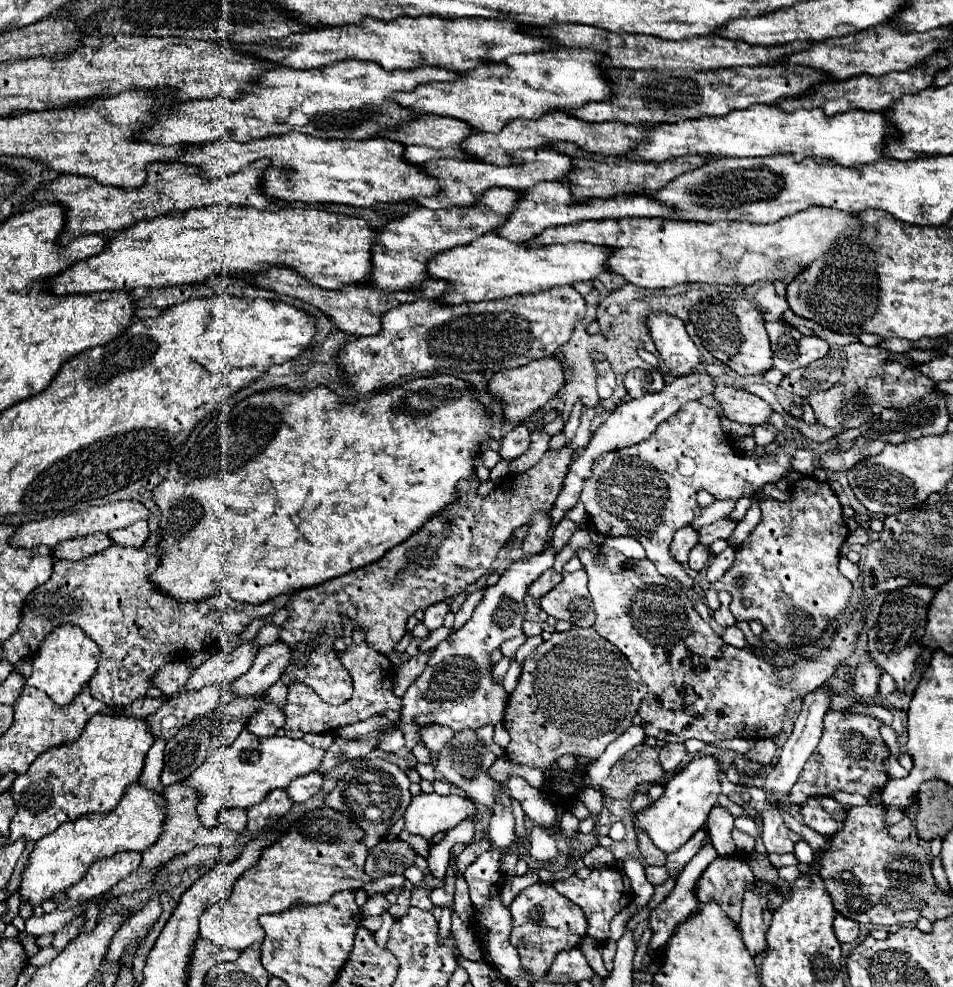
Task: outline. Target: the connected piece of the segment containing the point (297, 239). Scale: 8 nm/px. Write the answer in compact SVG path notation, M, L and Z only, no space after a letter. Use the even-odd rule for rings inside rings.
M207 206L185 212L173 212L173 216L159 216L153 220L141 220L115 236L111 236L103 252L71 264L61 274L47 280L47 290L55 296L63 294L93 294L105 290L129 292L133 288L161 288L183 286L203 282L215 272L261 272L263 268L289 268L299 276L311 280L321 288L343 288L351 284L363 284L371 272L371 240L375 230L361 218L345 214L329 214L315 208L279 208L257 210L253 206Z

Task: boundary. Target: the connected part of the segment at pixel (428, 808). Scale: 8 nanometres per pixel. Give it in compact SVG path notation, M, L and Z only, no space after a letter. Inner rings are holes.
M419 794L411 800L407 812L405 812L405 830L411 834L421 834L427 840L431 840L437 832L447 832L453 826L457 826L459 822L467 820L471 816L471 820L477 820L477 804L471 798L463 798L457 794L449 794L449 796L439 796L439 794Z

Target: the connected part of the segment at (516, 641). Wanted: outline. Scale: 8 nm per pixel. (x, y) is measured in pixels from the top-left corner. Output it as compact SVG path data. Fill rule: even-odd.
M517 636L517 638L513 638L513 640L507 640L507 642L501 646L503 656L509 658L509 662L513 662L513 660L515 660L515 652L517 652L517 648L519 648L525 640L527 640L527 636Z

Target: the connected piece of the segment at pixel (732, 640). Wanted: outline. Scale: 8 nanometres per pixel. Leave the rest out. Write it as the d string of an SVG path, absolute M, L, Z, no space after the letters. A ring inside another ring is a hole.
M729 626L725 628L725 634L723 634L723 640L735 648L745 648L747 642L745 642L745 636L743 632L737 628L737 626Z

